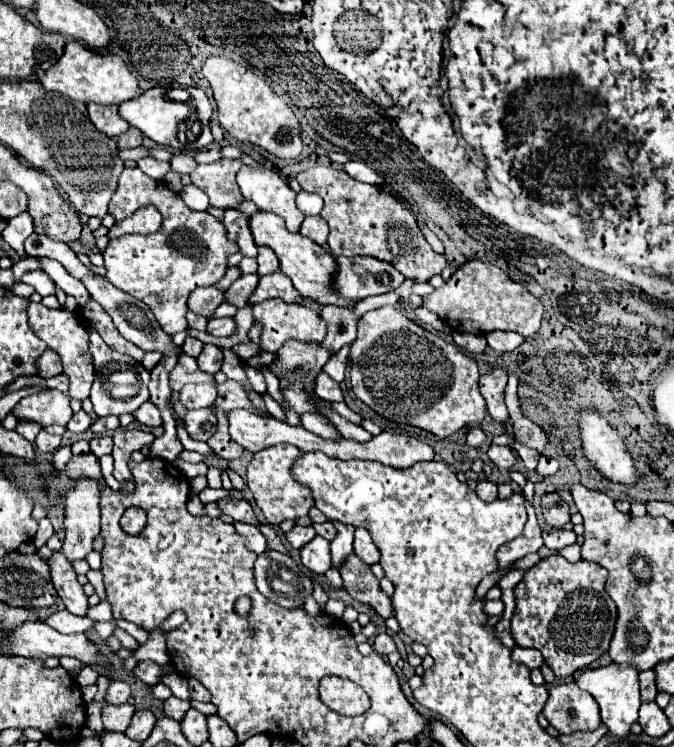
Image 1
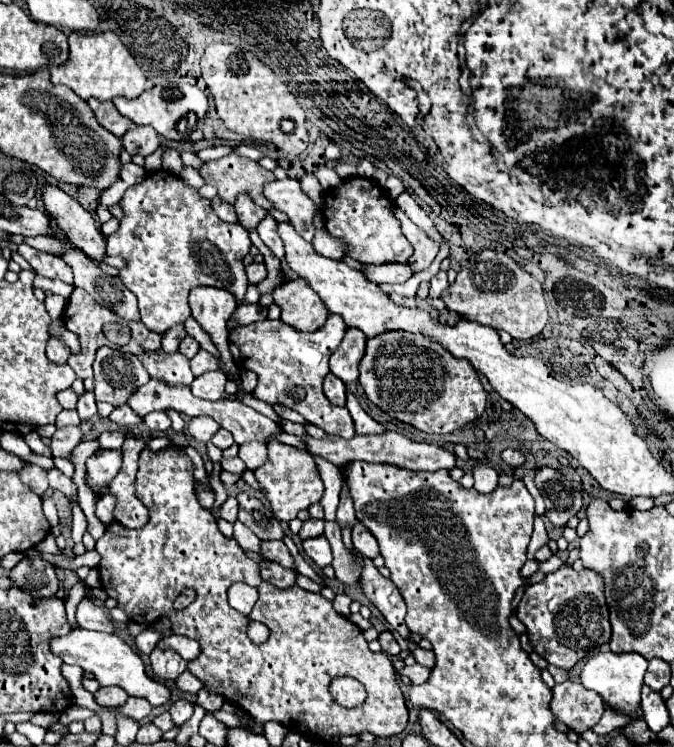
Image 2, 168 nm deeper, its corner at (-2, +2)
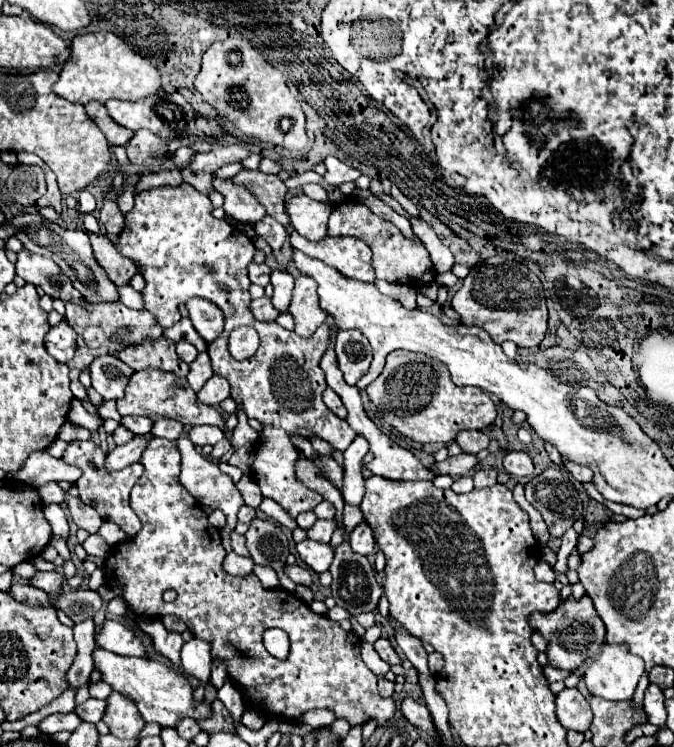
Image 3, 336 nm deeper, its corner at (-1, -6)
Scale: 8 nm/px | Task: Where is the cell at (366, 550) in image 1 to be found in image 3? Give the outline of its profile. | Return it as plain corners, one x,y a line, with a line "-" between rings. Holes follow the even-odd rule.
360,523
354,529
354,533
348,537
348,541
352,545
352,551
358,553
358,555
368,557
368,555
374,553
374,545
376,543
374,543
374,537
372,537
372,529
368,529
366,523

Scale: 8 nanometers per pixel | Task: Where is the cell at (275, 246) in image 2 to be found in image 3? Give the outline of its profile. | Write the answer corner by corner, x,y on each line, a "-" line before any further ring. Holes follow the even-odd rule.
268,215
264,217
264,221
260,221
260,225
254,225
254,229
260,237
266,239
266,243
272,247
272,251
280,251
280,247
286,241
286,229

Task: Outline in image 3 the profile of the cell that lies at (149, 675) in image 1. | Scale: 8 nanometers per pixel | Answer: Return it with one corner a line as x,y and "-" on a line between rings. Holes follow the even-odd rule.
138,619
140,623
140,629
148,635
154,637
154,649
156,653
164,655
174,667
180,665
180,649
182,649
182,635
180,633
172,633
172,631
166,631
162,621
156,619
156,621
144,621
144,619

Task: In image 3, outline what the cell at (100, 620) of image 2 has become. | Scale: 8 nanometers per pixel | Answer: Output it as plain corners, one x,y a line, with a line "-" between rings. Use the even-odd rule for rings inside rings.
104,619
100,631
94,635
94,639
106,651
112,651
118,655
132,655
132,657
142,655
142,657
146,657
140,637
120,621

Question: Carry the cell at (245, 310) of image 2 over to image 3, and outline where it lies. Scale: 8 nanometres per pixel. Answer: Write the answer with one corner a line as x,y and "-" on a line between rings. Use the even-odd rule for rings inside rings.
262,297
262,299
256,299
250,303
250,309
252,309
252,315
258,319
258,321
276,321
276,317
280,315
278,309
274,309
274,305
270,303
268,297

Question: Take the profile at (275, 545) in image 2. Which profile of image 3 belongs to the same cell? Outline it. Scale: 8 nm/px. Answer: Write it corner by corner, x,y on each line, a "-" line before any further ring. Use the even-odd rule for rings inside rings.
284,565
284,573
296,583
296,585
312,585
312,577
306,569
300,565

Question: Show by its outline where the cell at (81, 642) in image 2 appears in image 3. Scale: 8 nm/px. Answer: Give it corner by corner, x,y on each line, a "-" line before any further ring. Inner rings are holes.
94,649
92,659
94,659
94,669
102,673
102,681
106,681
120,695
132,699
140,709
142,719
148,723
154,721
160,723
162,727
174,727
180,717
192,717
198,721
210,715
210,703
202,701
194,705
192,687
188,679
182,673
158,661
150,661
144,657
124,657
106,649

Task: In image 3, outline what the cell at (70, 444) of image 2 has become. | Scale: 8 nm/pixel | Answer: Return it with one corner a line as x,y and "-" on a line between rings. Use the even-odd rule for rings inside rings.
90,440
70,441
68,447
66,447
66,453
62,455
62,461
68,463
68,465
78,467
82,471
82,477
76,481
76,487
80,491
80,499
86,505
94,507
102,519
116,523
128,537
132,537
140,529
140,519
130,507
130,489
138,481
138,477
144,473
144,467
142,467
142,463
132,463
122,471
106,473
106,469
103,467
106,453
100,447
95,446
97,445

